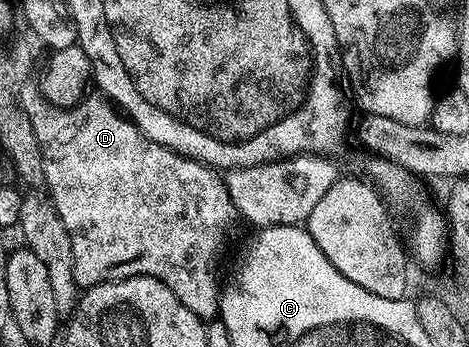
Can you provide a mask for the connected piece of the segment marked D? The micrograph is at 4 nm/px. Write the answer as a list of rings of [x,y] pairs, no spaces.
[[[21,89],[20,103],[26,116],[30,116],[30,124],[34,124],[34,136],[40,141],[46,193],[58,216],[62,216],[66,232],[70,232],[77,287],[147,274],[165,282],[170,292],[200,319],[215,319],[222,289],[221,283],[216,283],[216,257],[232,226],[232,218],[237,217],[223,177],[213,167],[150,140],[107,97],[88,96],[77,106],[63,110],[46,101],[39,89],[28,89]]]

